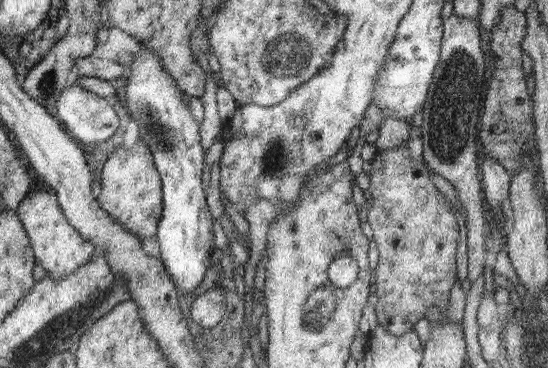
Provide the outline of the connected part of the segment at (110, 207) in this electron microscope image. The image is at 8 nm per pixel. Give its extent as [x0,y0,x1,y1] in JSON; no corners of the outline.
[98,138,163,242]

